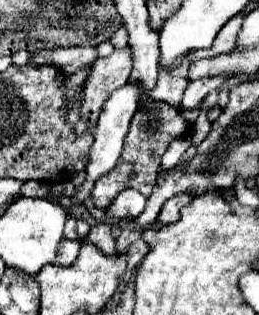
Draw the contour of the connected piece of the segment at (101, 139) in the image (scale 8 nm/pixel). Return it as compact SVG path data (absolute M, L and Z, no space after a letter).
M126 82L122 88L118 88L116 92L110 94L110 98L104 102L102 106L102 112L98 116L98 122L96 122L96 132L94 132L94 144L90 148L90 164L86 166L86 182L80 186L80 194L72 198L74 204L80 204L80 200L86 198L86 194L94 188L94 182L110 172L116 164L116 160L120 158L122 154L122 148L124 148L124 138L126 138L126 132L128 132L128 126L130 126L130 120L134 116L134 112L138 110L138 104L140 104L140 98L142 98L142 84L138 82Z

